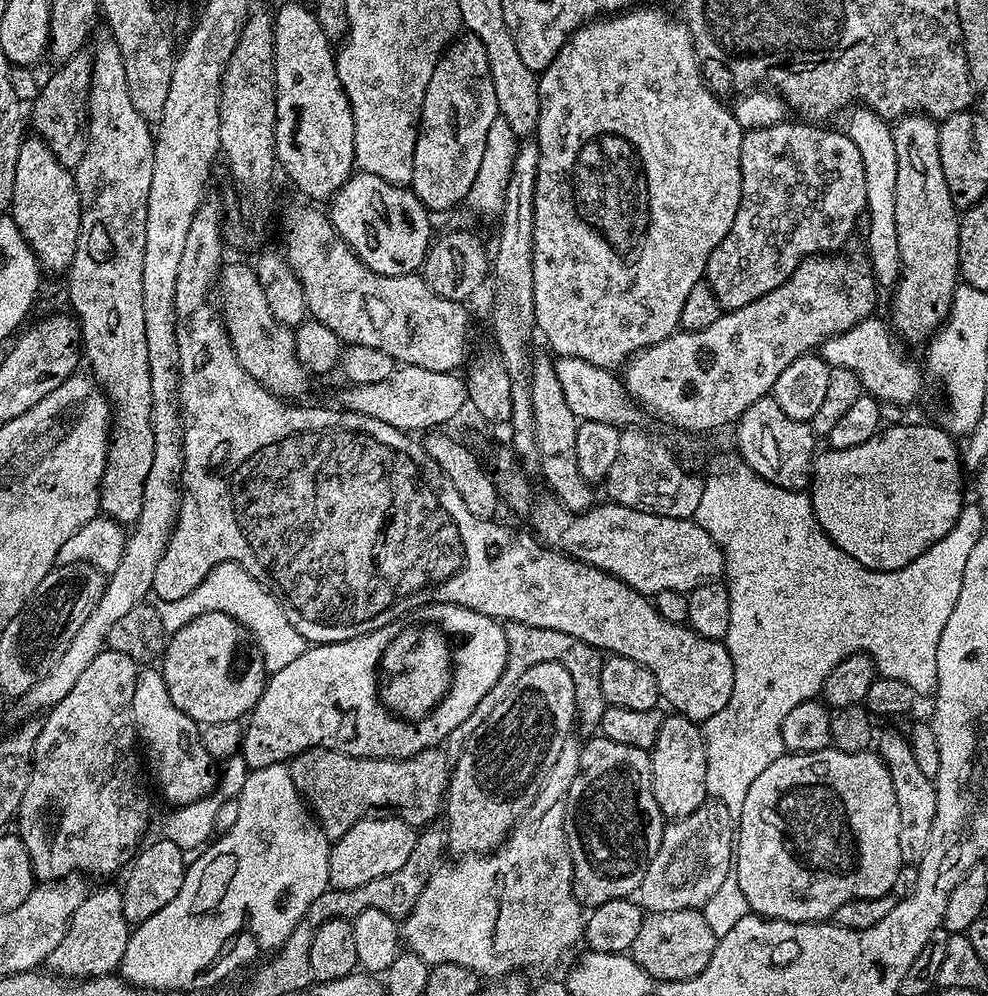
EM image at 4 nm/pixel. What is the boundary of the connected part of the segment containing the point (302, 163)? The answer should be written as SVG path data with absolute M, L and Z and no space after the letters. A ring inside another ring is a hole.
M284 4L280 9L275 9L274 23L272 26L274 30L274 74L276 75L276 163L286 175L292 179L292 184L304 196L309 196L309 201L320 202L316 200L327 201L329 198L335 196L336 191L340 189L348 177L354 171L356 163L356 155L354 154L354 114L350 102L344 93L342 82L338 78L338 70L336 69L336 58L334 55L334 48L330 41L326 38L326 34L322 30L322 26L318 22L315 11L311 7L308 8L304 4Z

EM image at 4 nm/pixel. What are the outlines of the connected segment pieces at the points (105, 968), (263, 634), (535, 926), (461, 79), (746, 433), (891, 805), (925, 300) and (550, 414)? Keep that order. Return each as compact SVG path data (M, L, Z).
M119 887L100 888L97 892L96 889L89 891L88 897L82 902L82 906L72 915L66 934L60 939L58 946L54 946L54 950L48 955L47 967L53 973L65 978L91 978L115 973L120 967L122 954L126 952L129 931L130 925L124 916L123 891Z
M223 560L220 564L214 565L210 574L206 574L204 581L193 592L186 594L186 598L160 600L156 604L156 609L158 614L165 618L191 618L204 612L224 612L228 616L235 616L252 633L256 645L260 647L260 655L264 658L265 669L269 673L282 670L282 666L290 666L290 662L301 656L306 647L302 634L298 634L298 630L290 626L283 604L245 568L232 560Z
M571 735L562 742L558 762L550 766L550 774L546 774L546 782L542 782L534 802L495 852L461 856L453 859L453 864L444 862L434 869L414 910L402 920L402 944L407 951L418 954L430 966L454 962L480 973L481 977L499 978L524 970L520 968L552 968L567 948L581 943L586 920L583 915L580 917L582 906L574 898L572 859L564 829L570 785L578 774L582 747L576 739Z
M461 35L445 48L438 66L434 66L420 111L410 187L429 213L463 205L474 178L478 178L478 166L482 166L482 153L486 151L486 133L497 115L486 46L476 36Z
M772 395L758 398L758 402L754 402L754 406L745 410L739 420L736 421L734 431L736 431L736 444L740 447L740 450L738 450L739 458L747 462L763 480L774 486L782 486L793 490L803 489L809 483L812 461L818 452L818 447L816 448L818 437L812 431L811 423L786 418L782 406L778 406L778 402Z
M829 746L817 752L788 752L770 762L770 766L766 766L766 770L762 770L762 774L754 778L754 783L746 793L746 802L742 802L734 845L734 879L742 886L749 909L755 915L765 916L768 920L785 920L799 924L831 921L842 902L889 895L902 864L902 850L898 850L898 798L894 798L894 782L890 770L886 770L875 751L843 752Z
M909 114L901 116L899 120L891 125L895 153L898 160L898 180L897 180L897 198L895 199L895 221L898 230L898 251L901 254L900 278L897 281L892 296L892 320L891 327L894 329L895 335L901 341L909 340L912 344L923 345L932 339L939 330L940 325L948 319L948 312L952 309L952 296L956 293L956 285L960 276L960 259L958 258L958 246L960 245L960 216L956 203L950 198L950 186L946 186L946 174L942 174L942 158L938 154L938 138L940 137L940 126L931 116L923 114Z
M537 355L532 361L532 385L530 398L534 402L534 428L536 434L536 453L540 472L548 483L553 497L560 505L574 513L584 512L593 507L593 485L582 478L582 470L578 470L578 454L576 453L576 430L578 421L574 410L566 404L566 394L562 390L562 382L558 382L556 365L551 355Z

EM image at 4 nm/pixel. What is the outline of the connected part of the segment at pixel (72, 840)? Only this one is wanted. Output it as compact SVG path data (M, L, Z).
M111 650L100 652L78 677L78 683L70 689L70 694L47 711L48 718L44 718L40 725L32 772L28 775L28 785L14 817L14 824L20 827L17 828L18 834L30 854L37 881L62 880L65 876L88 872L108 876L120 867L123 869L145 839L148 796L140 781L140 764L136 761L138 737L132 717L137 675L138 662L130 658L130 654Z

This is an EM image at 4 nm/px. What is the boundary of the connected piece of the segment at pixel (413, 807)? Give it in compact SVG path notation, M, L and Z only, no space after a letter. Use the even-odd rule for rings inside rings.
M440 746L401 760L353 756L333 748L308 748L293 756L287 765L294 786L332 842L358 821L377 815L378 810L413 826L431 825L439 812L441 815L448 794L450 756Z

